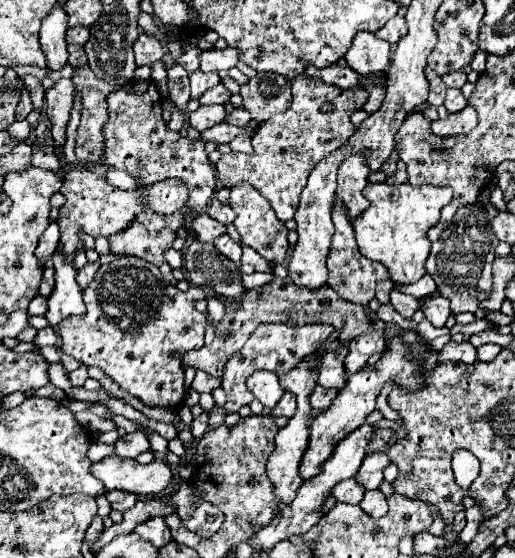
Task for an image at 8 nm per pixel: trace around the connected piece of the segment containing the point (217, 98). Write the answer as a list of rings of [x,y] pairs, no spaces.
[[[217,84],[215,88],[209,88],[201,98],[199,98],[199,102],[205,106],[205,104],[227,104],[231,100],[231,94],[229,94],[229,90],[223,86],[223,84]]]

